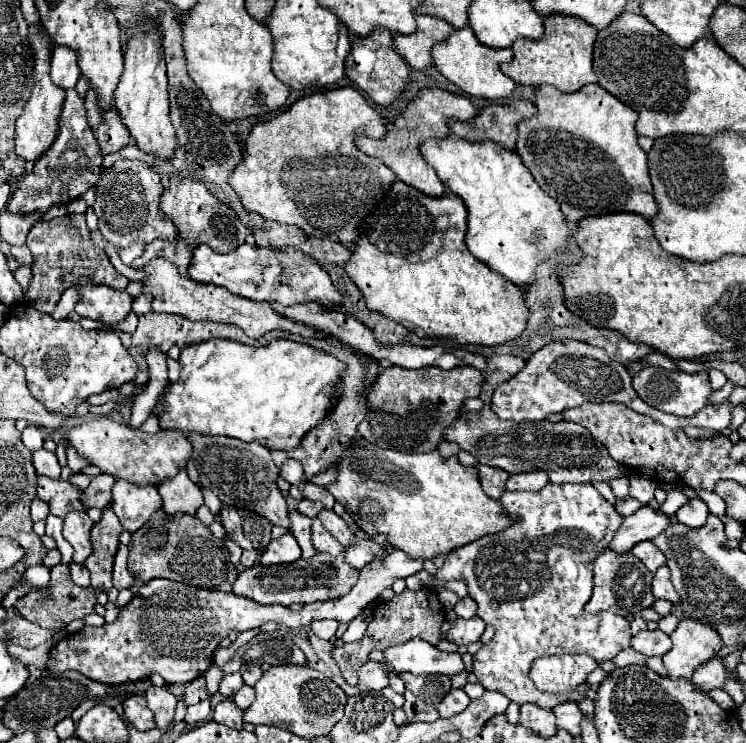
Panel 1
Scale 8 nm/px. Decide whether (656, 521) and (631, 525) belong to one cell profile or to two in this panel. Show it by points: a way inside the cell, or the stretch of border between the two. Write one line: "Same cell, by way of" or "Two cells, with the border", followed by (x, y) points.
Same cell, by way of (643, 521)

